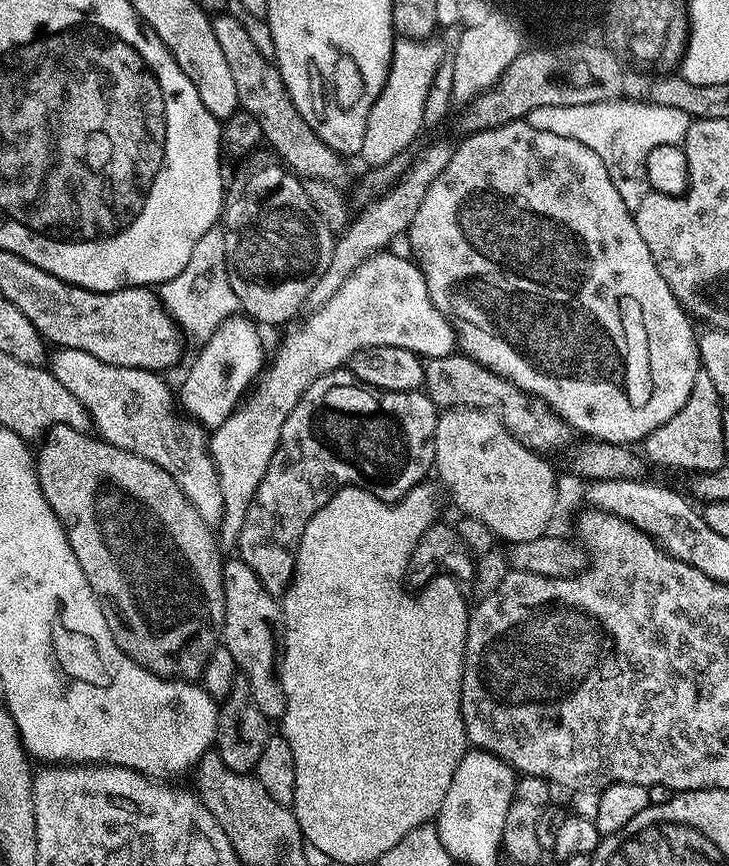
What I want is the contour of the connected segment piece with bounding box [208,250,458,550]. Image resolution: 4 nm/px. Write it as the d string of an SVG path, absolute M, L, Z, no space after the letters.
M381 250L363 260L346 282L338 286L334 298L295 325L297 328L281 344L268 374L259 381L260 388L258 384L222 426L211 429L208 452L218 473L224 503L224 519L218 525L221 549L235 549L239 545L246 510L252 505L262 478L266 478L282 426L290 418L290 410L298 406L302 394L318 378L343 369L352 357L367 348L398 346L428 360L451 356L457 351L458 341L451 322L434 306L420 267L415 260L404 256Z

